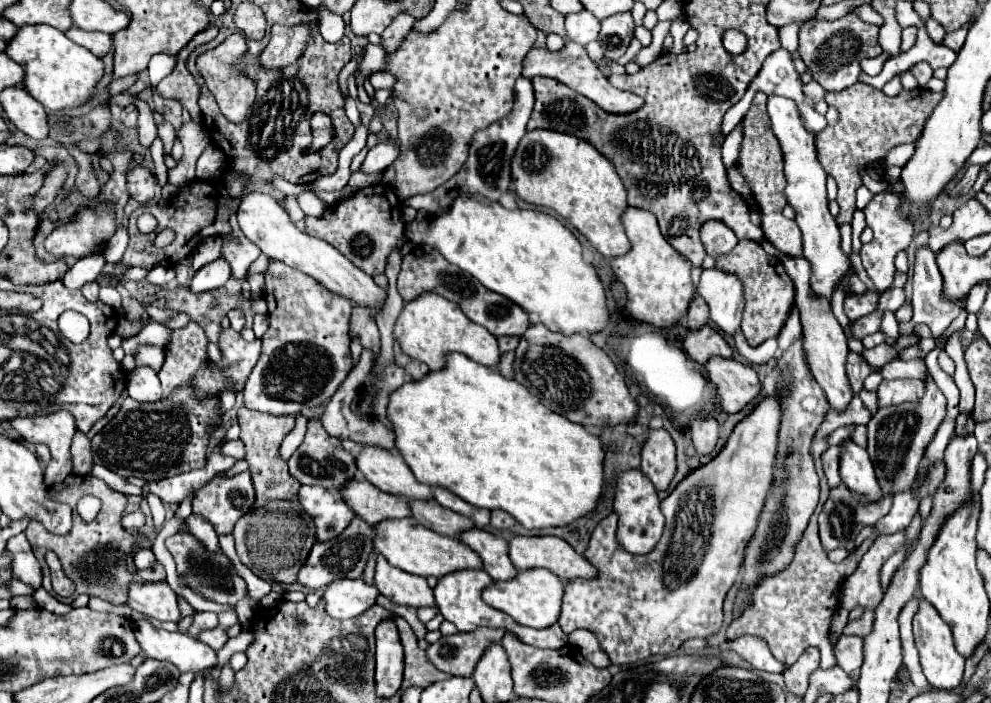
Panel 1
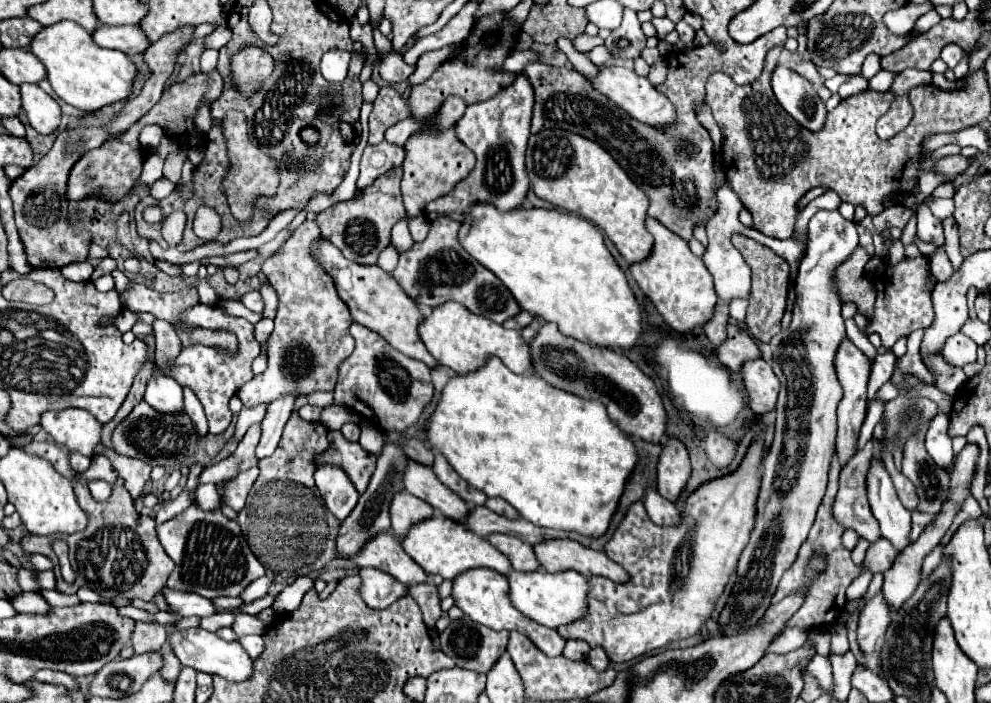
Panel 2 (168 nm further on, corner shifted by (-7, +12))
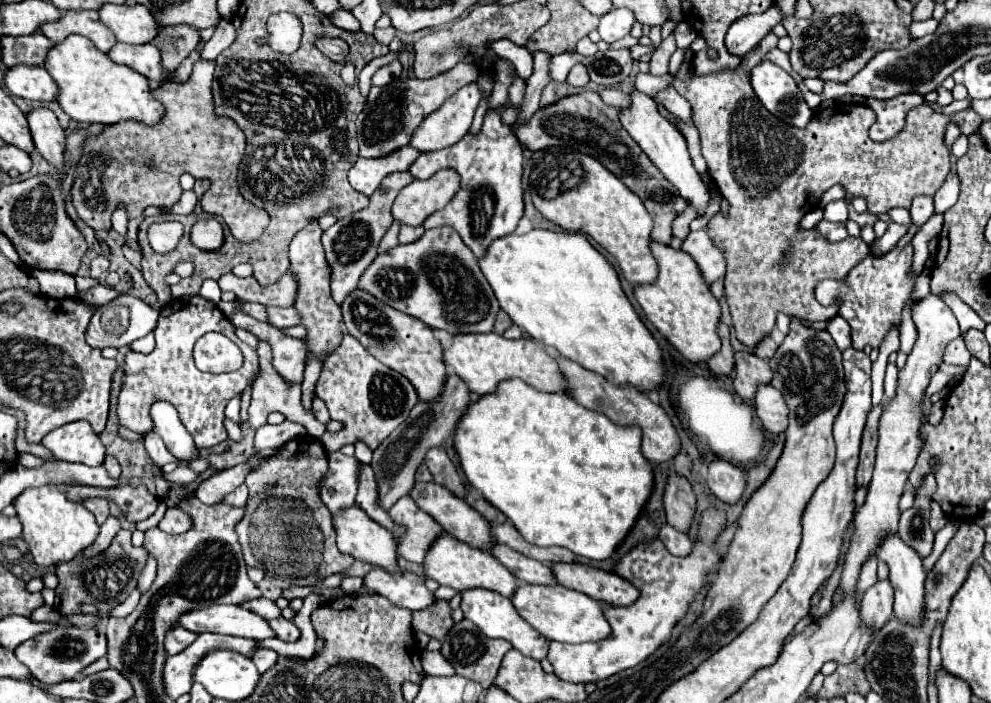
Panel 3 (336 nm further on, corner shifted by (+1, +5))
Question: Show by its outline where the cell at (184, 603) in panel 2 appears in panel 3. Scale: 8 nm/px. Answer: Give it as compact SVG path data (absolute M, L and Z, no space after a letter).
M211 605L205 609L193 609L179 617L179 625L193 633L225 633L255 641L273 637L267 619L245 611L239 605Z

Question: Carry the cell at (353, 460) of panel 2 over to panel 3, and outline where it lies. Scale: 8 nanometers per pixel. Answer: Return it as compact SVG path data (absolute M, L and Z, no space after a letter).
M361 465L359 469L359 487L357 487L357 507L363 509L373 521L377 521L379 525L383 525L385 529L391 529L395 537L401 537L405 529L401 529L399 525L395 525L389 517L389 513L385 513L379 505L377 505L377 483L375 483L375 475L373 469L369 465Z

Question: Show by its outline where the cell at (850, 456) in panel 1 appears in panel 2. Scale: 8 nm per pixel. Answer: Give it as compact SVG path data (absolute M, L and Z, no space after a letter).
M873 458L873 470L869 472L869 504L881 526L881 536L901 554L911 544L911 512L899 502L881 458Z

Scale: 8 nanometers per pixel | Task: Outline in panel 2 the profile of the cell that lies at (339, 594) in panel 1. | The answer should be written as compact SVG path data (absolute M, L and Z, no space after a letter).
M361 568L363 588L361 596L367 606L371 608L387 608L397 598L403 598L409 594L409 586L393 578L391 574L377 570L377 568Z

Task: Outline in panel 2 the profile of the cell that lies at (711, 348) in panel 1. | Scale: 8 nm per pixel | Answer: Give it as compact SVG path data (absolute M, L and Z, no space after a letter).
M729 324L727 332L727 340L717 348L717 358L723 366L727 366L731 372L741 372L745 362L761 358L761 350L745 330Z

